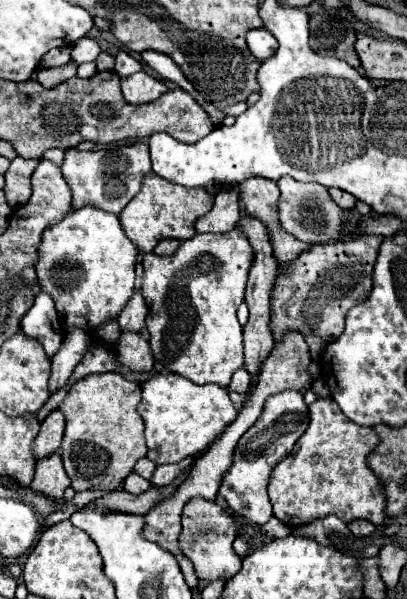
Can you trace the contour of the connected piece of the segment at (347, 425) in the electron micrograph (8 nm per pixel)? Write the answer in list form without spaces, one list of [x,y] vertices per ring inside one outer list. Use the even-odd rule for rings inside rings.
[[[320,398],[310,404],[310,426],[296,442],[290,456],[280,460],[268,484],[268,496],[274,516],[296,528],[328,514],[344,522],[368,520],[382,524],[386,520],[384,486],[366,464],[368,454],[380,444],[380,436],[372,428],[364,428],[346,418],[332,398]]]

